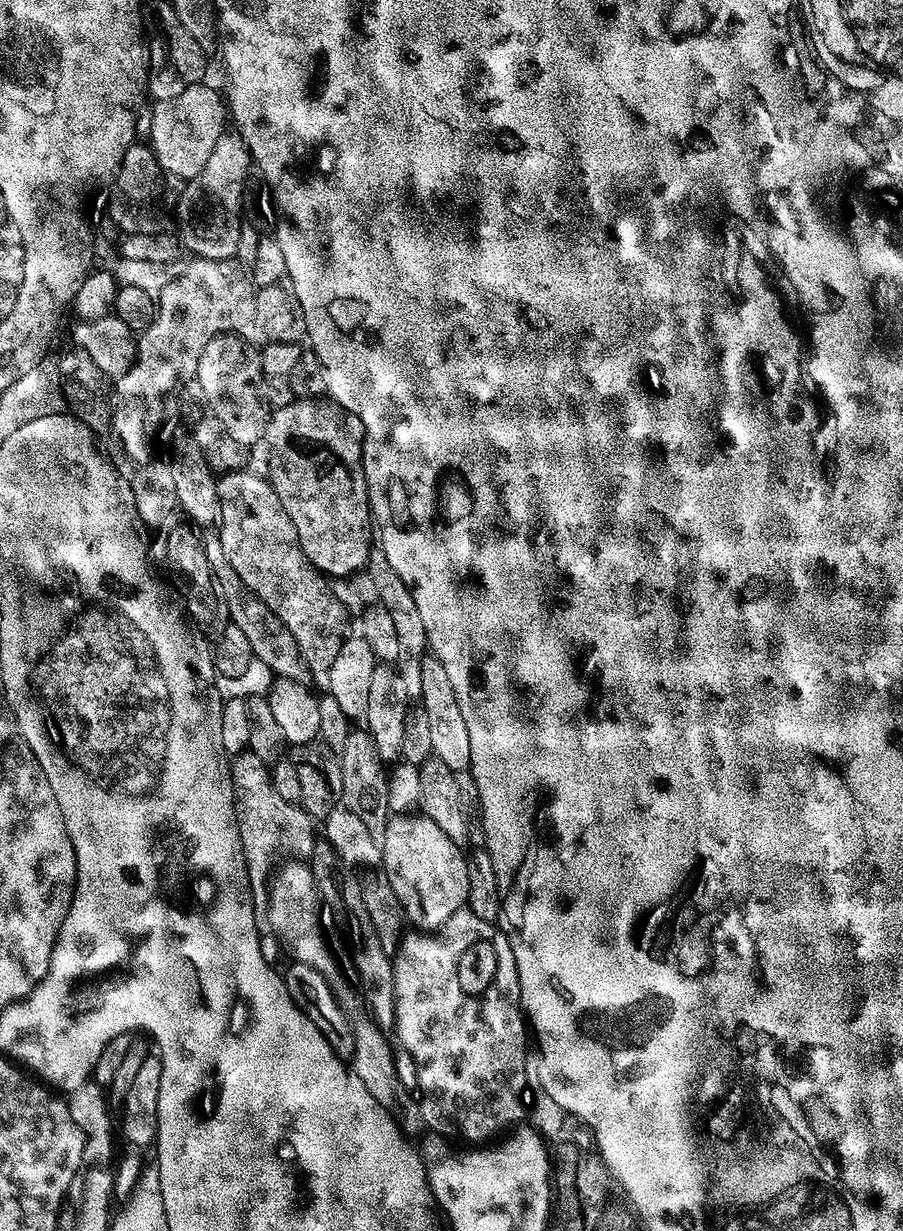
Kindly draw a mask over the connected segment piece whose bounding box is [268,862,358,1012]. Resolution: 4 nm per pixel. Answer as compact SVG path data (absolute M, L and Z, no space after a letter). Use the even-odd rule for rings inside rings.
M302 862L288 863L292 864L281 866L280 873L277 874L276 881L268 892L268 924L272 927L271 935L275 937L283 951L285 948L293 956L291 959L295 963L304 964L305 967L315 970L326 981L326 984L328 980L337 1002L346 1011L352 1012L356 1008L356 1000L358 1004L358 996L352 985L344 979L329 941L328 944L324 941L324 932L320 929L322 908L318 903L316 883L311 869Z

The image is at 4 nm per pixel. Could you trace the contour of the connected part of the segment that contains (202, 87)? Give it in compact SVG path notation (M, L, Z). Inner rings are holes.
M208 82L192 84L182 94L164 96L151 105L152 125L147 135L150 147L165 173L177 176L180 182L187 182L202 174L202 166L210 162L214 142L226 130L226 104Z

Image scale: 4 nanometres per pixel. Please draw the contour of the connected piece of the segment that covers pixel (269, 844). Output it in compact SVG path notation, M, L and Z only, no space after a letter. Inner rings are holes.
M243 751L231 761L232 784L236 787L238 808L238 831L240 847L249 861L264 860L275 852L289 852L289 857L304 858L311 853L314 843L312 827L314 821L299 803L280 796L278 789L272 785L272 776L267 765L250 751ZM304 856L304 857L302 857ZM252 859L252 860L251 860Z

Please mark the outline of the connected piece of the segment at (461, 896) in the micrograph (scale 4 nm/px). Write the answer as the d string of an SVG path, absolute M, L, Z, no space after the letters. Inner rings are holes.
M396 814L384 825L382 871L405 917L417 929L436 930L468 902L468 866L461 845L455 844L423 814Z

